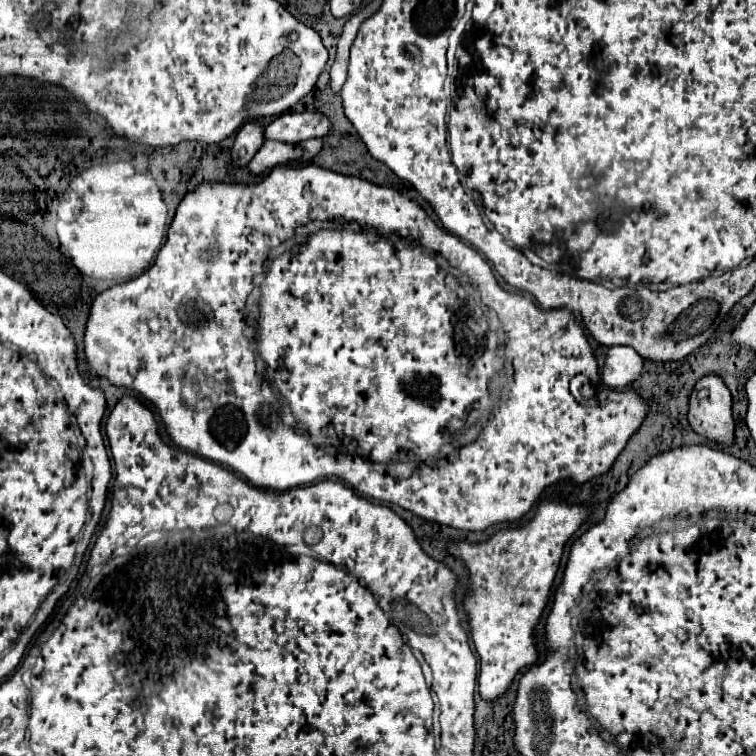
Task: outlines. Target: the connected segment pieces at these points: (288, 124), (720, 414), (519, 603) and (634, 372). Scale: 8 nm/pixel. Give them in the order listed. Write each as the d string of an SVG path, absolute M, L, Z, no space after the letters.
M285 112L265 126L263 136L265 140L297 144L309 138L325 136L329 132L329 126L331 124L327 116L317 112L295 112L295 114Z
M709 374L695 384L687 420L693 432L711 442L721 446L731 446L735 442L731 394L719 376Z
M557 496L543 498L537 504L535 516L525 526L499 530L479 544L461 540L447 546L447 552L461 560L469 572L463 606L469 620L469 634L481 660L479 694L485 702L503 696L513 678L539 660L535 628L551 598L561 552L567 540L589 522L589 516L587 506L569 504Z
M615 346L607 350L601 380L609 388L625 388L641 376L643 358L627 346Z

